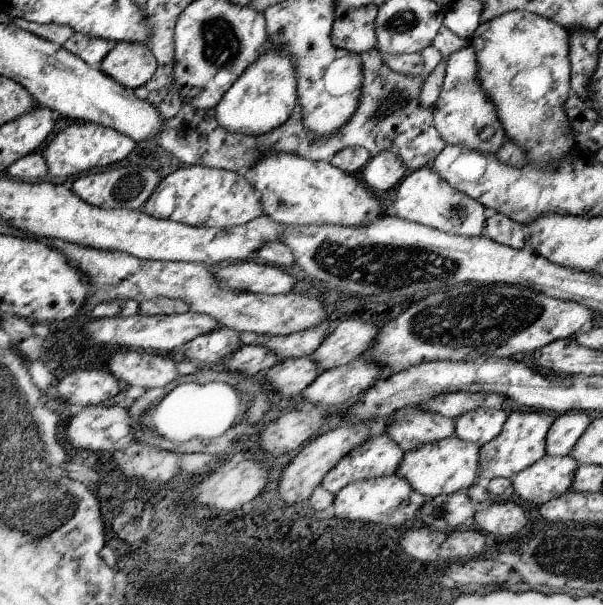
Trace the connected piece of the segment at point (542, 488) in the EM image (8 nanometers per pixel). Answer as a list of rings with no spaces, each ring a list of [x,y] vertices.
[[[544,455],[542,459],[532,463],[532,467],[526,467],[510,479],[514,497],[520,497],[526,503],[542,507],[546,501],[556,499],[572,489],[576,469],[578,463],[570,455]]]

